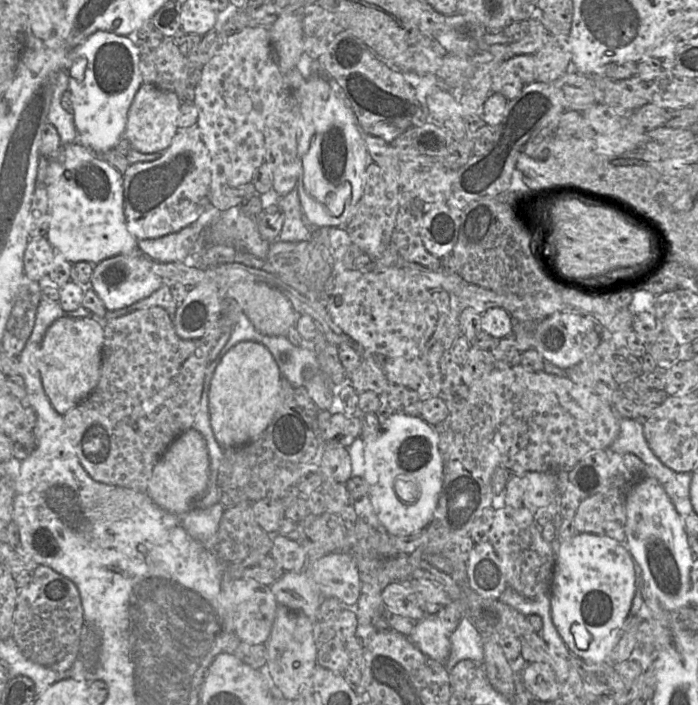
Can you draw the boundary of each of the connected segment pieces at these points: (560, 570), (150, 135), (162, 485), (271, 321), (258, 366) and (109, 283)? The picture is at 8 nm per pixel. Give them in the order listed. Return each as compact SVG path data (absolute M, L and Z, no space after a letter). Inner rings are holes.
M576 533L564 542L557 542L550 591L551 615L573 655L591 664L609 661L617 634L630 615L635 592L635 560L625 544L589 533Z
M143 83L130 106L123 136L136 151L145 154L163 153L170 146L178 130L180 106L181 101L174 92Z
M195 428L181 433L156 463L147 488L152 501L167 512L181 515L194 507L194 502L207 488L210 459L206 440Z
M238 281L228 287L228 294L237 301L256 330L264 335L286 336L289 329L294 327L294 309L278 289L255 281Z
M241 341L218 364L209 390L210 420L224 449L238 448L257 439L279 406L281 373L270 351L261 343Z
M119 254L107 258L94 266L90 285L103 301L108 311L130 306L148 297L163 284L163 279L153 272L151 261L155 260L150 259L148 256Z

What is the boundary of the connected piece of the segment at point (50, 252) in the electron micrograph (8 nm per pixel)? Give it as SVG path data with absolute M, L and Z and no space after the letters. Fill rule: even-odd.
M44 237L31 238L24 252L24 275L34 281L47 277L54 261L54 248Z

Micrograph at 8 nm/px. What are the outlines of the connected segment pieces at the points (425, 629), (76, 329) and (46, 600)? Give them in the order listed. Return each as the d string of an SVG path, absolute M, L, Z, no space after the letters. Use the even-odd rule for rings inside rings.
M425 616L408 637L425 655L444 664L451 648L449 634L434 616Z
M61 317L47 329L37 352L37 365L45 393L59 414L65 415L96 388L101 376L103 345L103 322L96 317Z
M38 565L31 582L19 589L12 637L29 660L58 672L70 670L79 657L85 619L76 584L46 565Z

